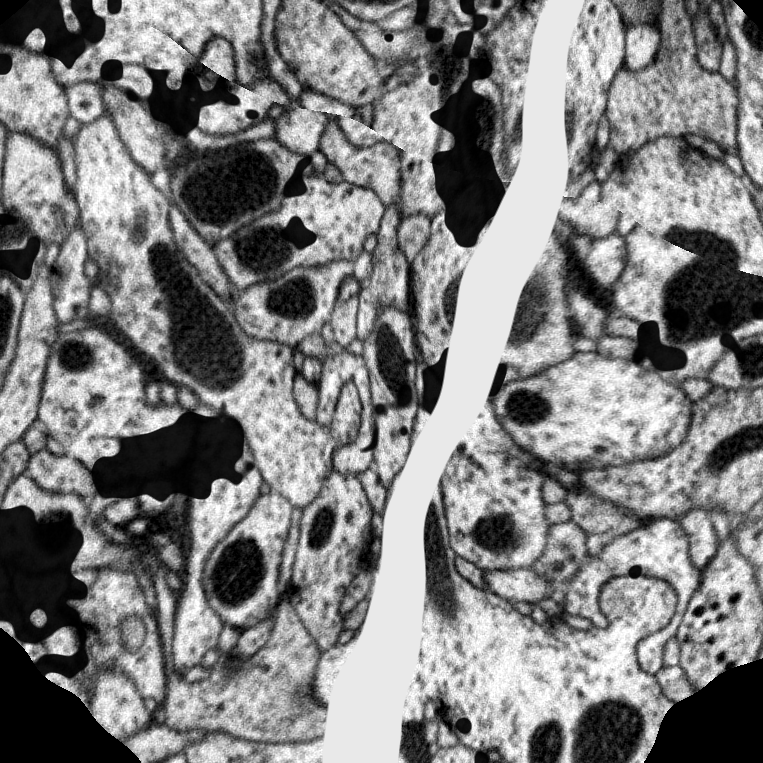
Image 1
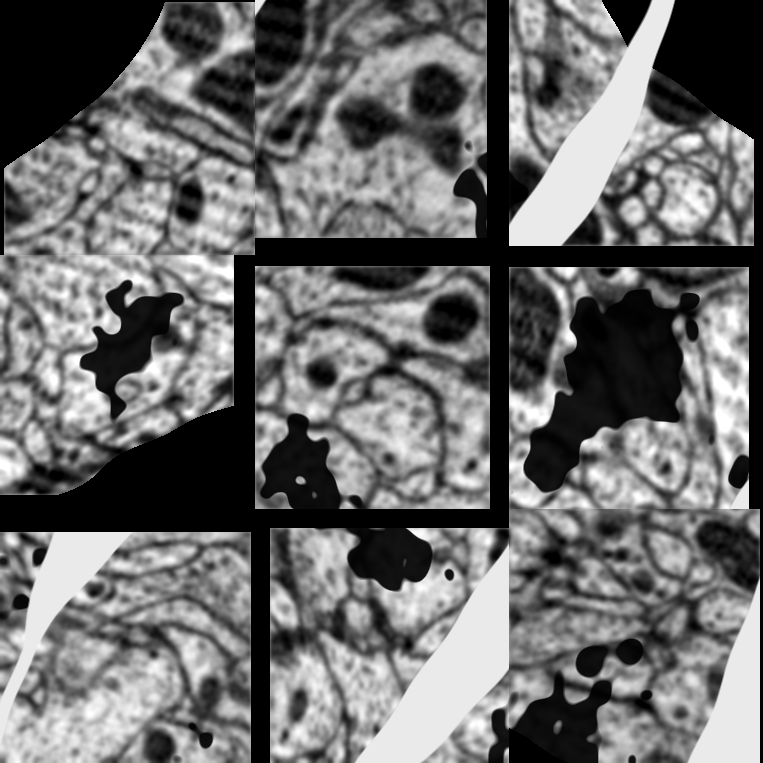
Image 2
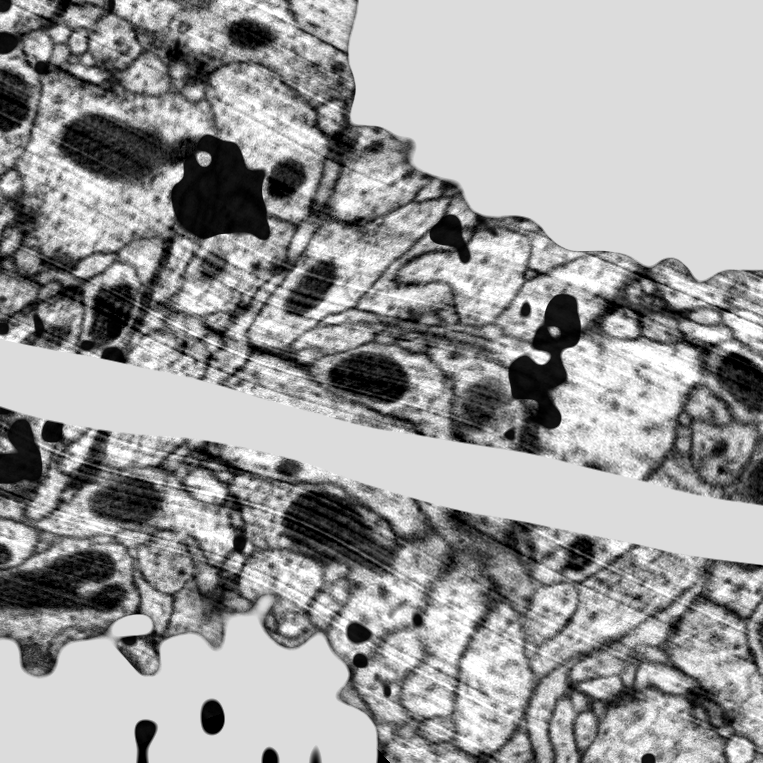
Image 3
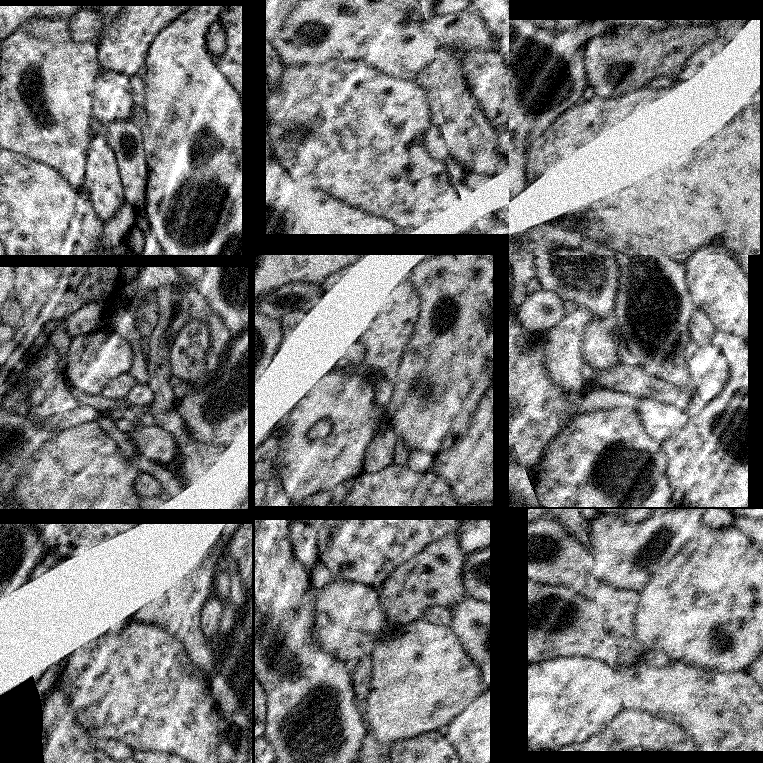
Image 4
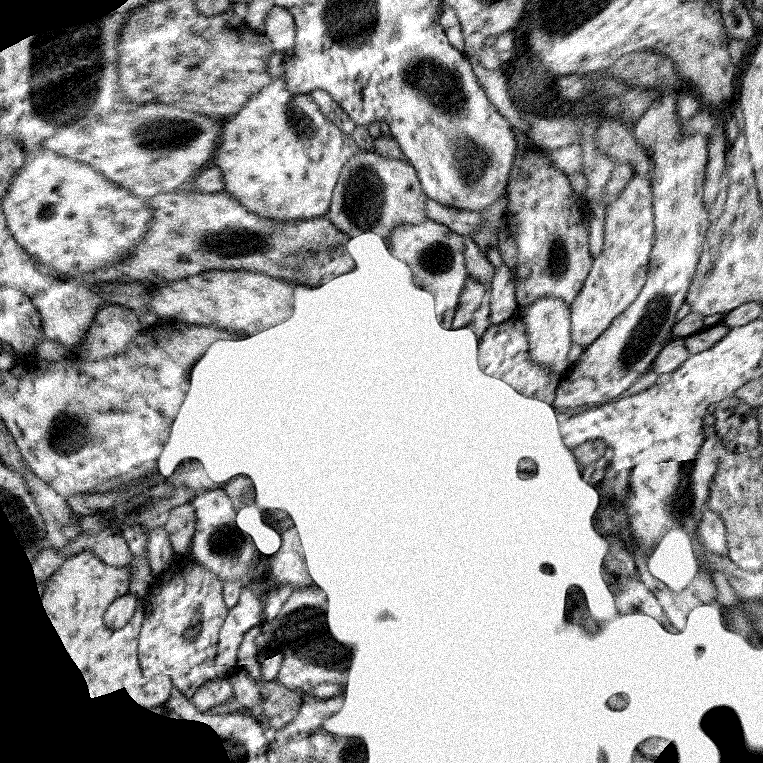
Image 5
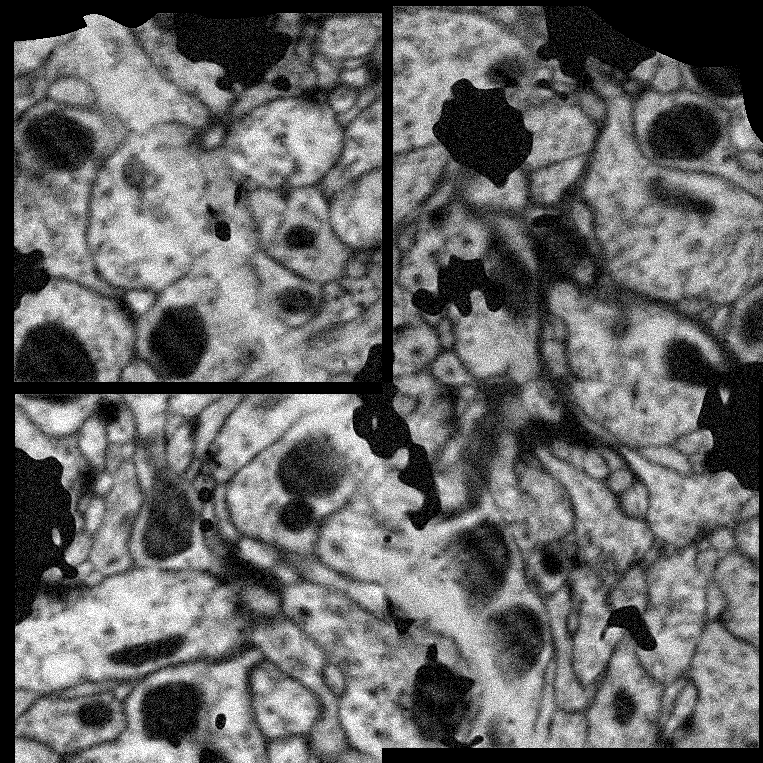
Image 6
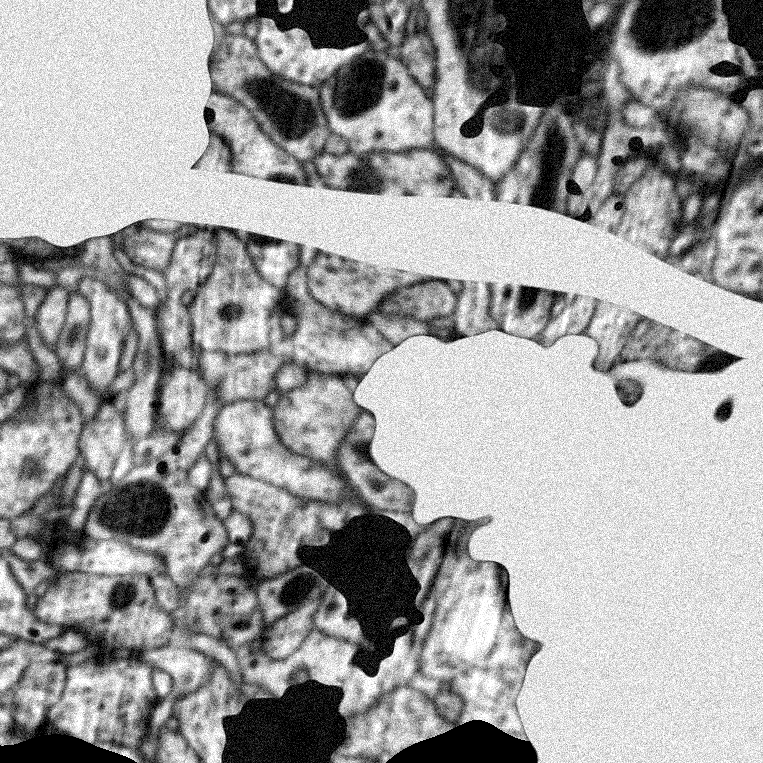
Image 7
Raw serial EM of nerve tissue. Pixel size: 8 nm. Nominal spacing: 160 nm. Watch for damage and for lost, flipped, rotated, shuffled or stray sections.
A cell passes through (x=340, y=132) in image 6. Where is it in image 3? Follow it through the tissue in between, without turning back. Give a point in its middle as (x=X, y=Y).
(x=322, y=4)

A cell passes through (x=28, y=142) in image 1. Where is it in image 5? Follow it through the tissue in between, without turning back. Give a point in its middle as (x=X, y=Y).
(x=656, y=428)

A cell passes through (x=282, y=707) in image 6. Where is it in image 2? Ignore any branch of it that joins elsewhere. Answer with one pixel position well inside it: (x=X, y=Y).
(x=188, y=614)

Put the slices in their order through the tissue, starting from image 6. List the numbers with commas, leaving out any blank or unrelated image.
6, 4, 2, 7, 5, 3, 1

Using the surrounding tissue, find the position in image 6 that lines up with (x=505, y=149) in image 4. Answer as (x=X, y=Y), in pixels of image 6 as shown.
(x=246, y=604)

